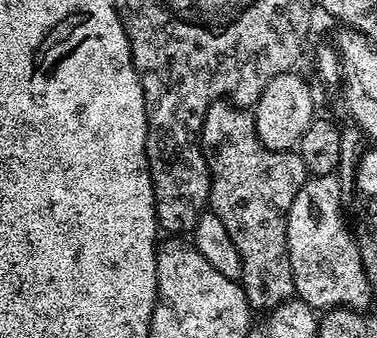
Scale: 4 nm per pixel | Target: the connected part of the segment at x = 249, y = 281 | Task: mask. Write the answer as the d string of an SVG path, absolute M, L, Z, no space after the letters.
M228 101L212 103L207 109L205 120L201 126L201 149L205 155L210 171L210 195L208 206L223 221L231 241L235 241L235 249L239 249L241 262L240 284L254 312L268 313L280 303L294 298L293 270L291 257L287 249L287 217L291 209L291 201L304 185L307 172L305 163L296 150L272 151L267 149L255 133L255 121L252 110L234 107Z

